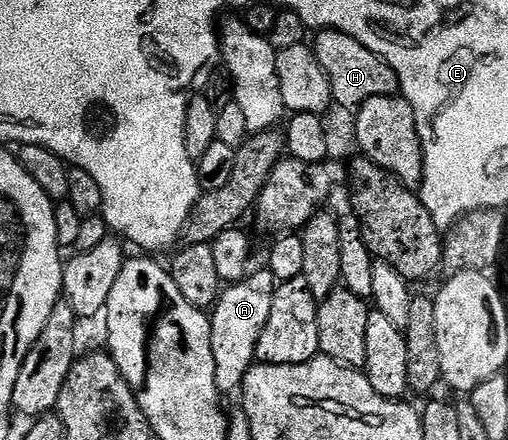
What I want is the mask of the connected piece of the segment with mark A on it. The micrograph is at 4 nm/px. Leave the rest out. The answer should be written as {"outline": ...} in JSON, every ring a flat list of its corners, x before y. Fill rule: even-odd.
{"outline":[[255,268,240,282,230,283,215,301,209,317,215,379,220,395,227,396,234,390,236,393,242,387,251,367,256,365,257,340,261,340,261,332,265,332,265,323,269,321,269,311,273,308,276,285,271,270]]}

